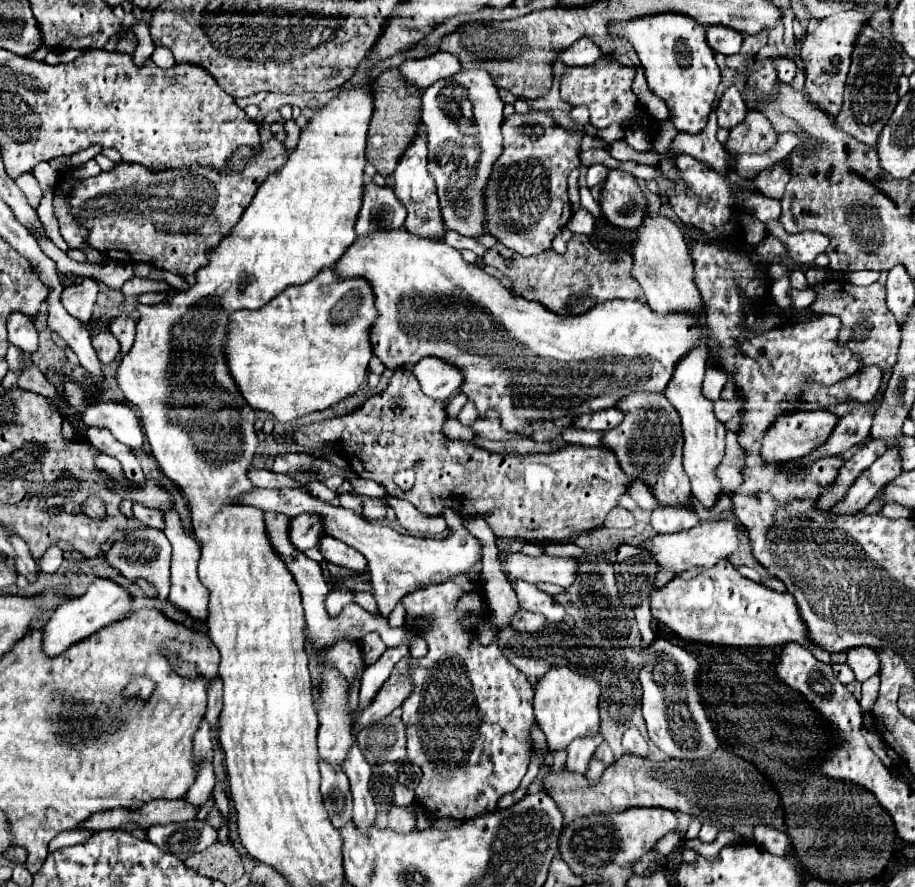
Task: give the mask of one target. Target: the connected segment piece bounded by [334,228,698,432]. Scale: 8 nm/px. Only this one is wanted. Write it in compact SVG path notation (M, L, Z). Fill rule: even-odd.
M404 228L402 230L396 230L394 234L372 234L370 238L356 238L354 244L346 250L346 254L338 260L336 268L334 268L340 276L364 276L372 286L374 286L374 296L376 296L376 306L378 306L378 322L374 322L374 330L372 332L372 346L374 346L374 354L382 360L382 364L390 370L398 370L398 368L406 368L408 364L414 366L418 360L422 360L424 356L434 356L434 358L440 358L444 362L450 362L452 366L458 366L460 374L462 374L462 386L458 388L460 394L464 394L478 410L478 416L484 416L486 412L494 410L500 414L500 426L506 430L506 432L522 432L524 428L530 428L534 426L538 420L536 418L522 418L520 416L520 402L526 400L522 398L522 394L526 390L532 390L530 398L540 398L544 396L544 402L542 402L542 418L548 418L552 420L552 416L578 416L578 414L590 414L590 412L598 412L602 408L612 408L616 406L626 394L630 392L662 392L670 380L670 372L674 368L674 364L678 362L678 358L682 358L684 352L688 352L696 340L698 340L698 328L696 328L696 320L694 318L686 318L686 316L658 316L650 310L648 304L640 302L640 300L608 300L608 302L602 302L598 306L594 306L592 310L584 312L584 314L568 314L568 316L560 316L556 312L550 312L546 306L542 306L540 302L534 302L534 300L526 300L526 298L520 298L516 294L512 294L510 290L506 290L502 286L502 282L494 276L490 276L488 272L484 272L480 266L476 264L468 264L464 262L462 254L448 246L448 244L442 244L442 242L436 242L436 240L430 240L430 238L418 238L410 232L406 232ZM588 360L592 360L592 368L588 366ZM504 386L510 386L510 396L508 392L504 390ZM592 400L592 408L586 408L586 402Z

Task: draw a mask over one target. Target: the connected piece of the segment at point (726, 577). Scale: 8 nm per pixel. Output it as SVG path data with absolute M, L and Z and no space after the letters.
M722 560L710 570L698 568L674 576L668 584L650 594L650 610L658 622L688 642L770 648L798 642L802 646L812 646L794 596L744 578L730 560Z

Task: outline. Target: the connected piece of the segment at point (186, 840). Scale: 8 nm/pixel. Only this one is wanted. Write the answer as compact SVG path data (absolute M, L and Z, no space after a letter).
M186 820L148 828L148 840L166 854L174 854L176 858L186 860L190 854L212 846L218 840L218 832L216 828L208 826L206 820Z

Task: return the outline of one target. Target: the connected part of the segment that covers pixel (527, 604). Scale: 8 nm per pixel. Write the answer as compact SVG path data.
M528 582L516 584L516 594L522 610L540 612L550 623L560 622L564 618L564 607L556 602L553 596L540 592L534 584L528 584Z

